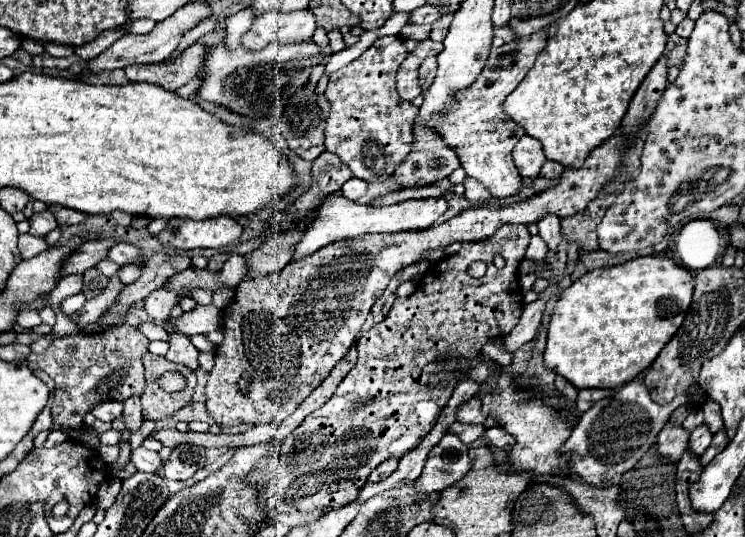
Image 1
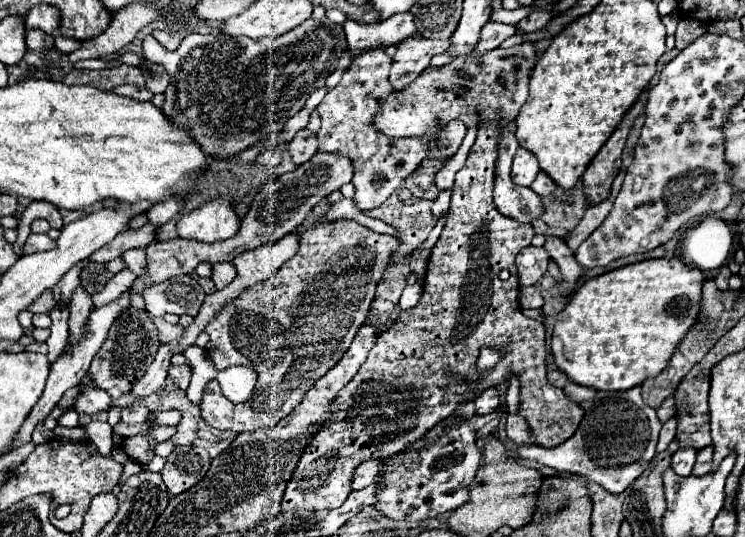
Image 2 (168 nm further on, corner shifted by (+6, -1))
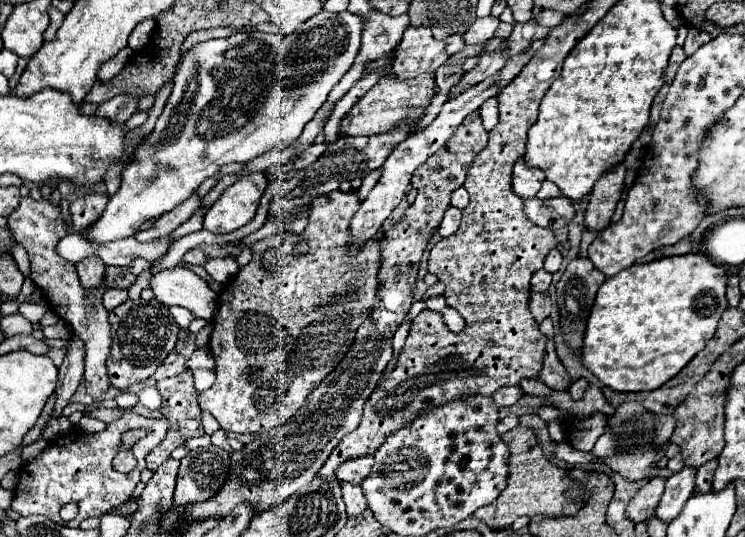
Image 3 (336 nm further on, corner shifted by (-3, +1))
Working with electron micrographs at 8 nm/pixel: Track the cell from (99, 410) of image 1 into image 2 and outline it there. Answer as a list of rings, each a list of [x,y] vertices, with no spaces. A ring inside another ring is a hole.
[[[86,373],[82,379],[80,379],[80,387],[82,387],[82,393],[78,395],[78,401],[74,403],[74,409],[78,413],[88,413],[88,415],[96,415],[100,411],[108,411],[110,409],[110,397],[106,391],[98,389],[92,381],[92,377]]]

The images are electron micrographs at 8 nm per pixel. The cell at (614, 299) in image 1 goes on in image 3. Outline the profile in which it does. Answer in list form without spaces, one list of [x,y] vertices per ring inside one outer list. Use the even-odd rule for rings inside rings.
[[[703,253],[663,257],[643,265],[631,265],[609,277],[597,291],[587,333],[583,335],[581,363],[613,391],[653,391],[675,377],[713,337],[717,321],[727,307],[725,269],[711,263]]]

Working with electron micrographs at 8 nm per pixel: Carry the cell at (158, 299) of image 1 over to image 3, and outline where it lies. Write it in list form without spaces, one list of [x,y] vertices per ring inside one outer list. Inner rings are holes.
[[[177,265],[151,277],[149,287],[159,303],[189,309],[197,319],[211,321],[217,313],[217,293],[191,269]]]

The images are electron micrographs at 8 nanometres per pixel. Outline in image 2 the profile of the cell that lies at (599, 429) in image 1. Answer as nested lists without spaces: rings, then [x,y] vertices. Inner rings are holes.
[[[634,387],[598,397],[594,405],[586,409],[582,425],[574,437],[566,441],[566,445],[558,445],[558,449],[520,445],[518,451],[524,459],[540,461],[556,471],[566,471],[588,481],[596,481],[610,493],[622,493],[648,469],[650,461],[654,459],[660,429],[662,423],[658,421],[656,411],[642,401],[640,387]]]

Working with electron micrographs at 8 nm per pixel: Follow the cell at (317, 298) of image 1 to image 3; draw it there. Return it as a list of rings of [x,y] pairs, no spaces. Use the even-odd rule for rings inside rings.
[[[331,191],[329,195],[319,195],[319,199],[313,199],[311,219],[303,233],[283,233],[281,239],[277,233],[253,243],[251,263],[245,265],[219,293],[213,335],[209,341],[209,349],[215,357],[217,379],[199,395],[199,407],[209,411],[223,431],[263,433],[287,423],[301,409],[307,395],[321,383],[321,379],[341,363],[343,355],[355,341],[359,325],[371,315],[379,275],[379,239],[383,239],[383,235],[375,235],[375,239],[371,239],[371,243],[363,243],[363,247],[351,247],[349,225],[360,204],[355,193]],[[299,243],[309,245],[305,255],[295,253]],[[267,249],[277,249],[279,253],[277,275],[271,275],[263,267],[263,255]],[[249,367],[257,367],[261,371],[255,381],[245,379],[245,371]]]

